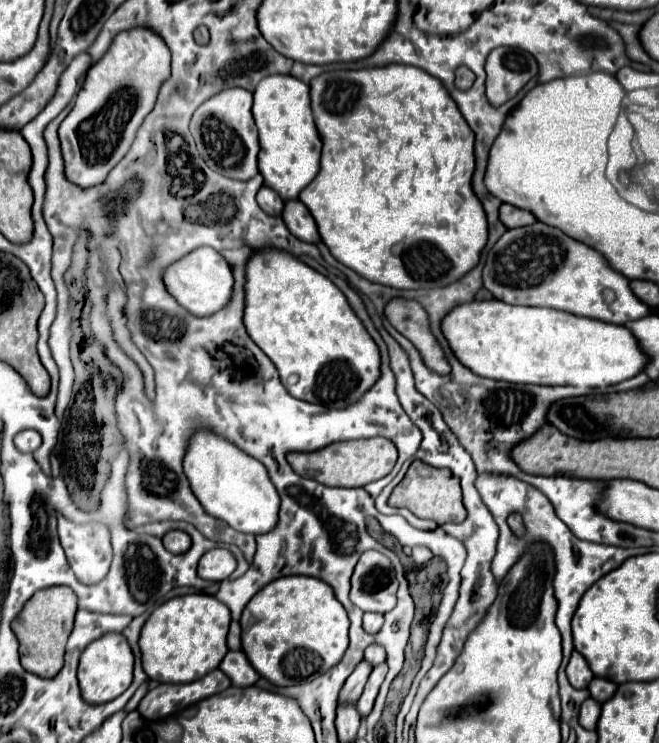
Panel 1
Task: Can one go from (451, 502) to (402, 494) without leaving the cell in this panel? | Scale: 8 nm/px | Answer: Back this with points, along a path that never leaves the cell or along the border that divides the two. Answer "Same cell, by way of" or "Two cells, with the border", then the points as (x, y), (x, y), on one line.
Same cell, by way of (444, 509)

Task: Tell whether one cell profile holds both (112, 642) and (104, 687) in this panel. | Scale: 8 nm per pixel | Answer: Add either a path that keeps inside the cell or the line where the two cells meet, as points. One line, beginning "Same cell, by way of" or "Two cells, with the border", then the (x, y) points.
Same cell, by way of (106, 680)

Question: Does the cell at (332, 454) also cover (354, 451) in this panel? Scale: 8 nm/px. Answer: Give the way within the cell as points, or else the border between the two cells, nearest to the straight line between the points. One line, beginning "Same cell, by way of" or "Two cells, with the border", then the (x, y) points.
Same cell, by way of (343, 450)

